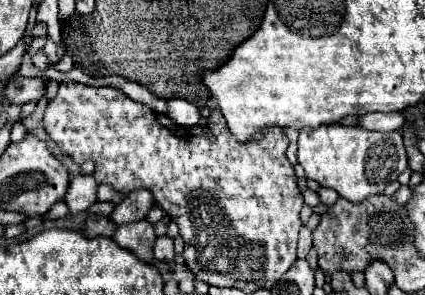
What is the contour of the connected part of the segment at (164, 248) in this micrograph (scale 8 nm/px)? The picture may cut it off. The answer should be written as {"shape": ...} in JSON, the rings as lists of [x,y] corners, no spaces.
{"shape":[[[161,236],[155,242],[155,258],[161,262],[171,262],[175,258],[175,250],[173,250],[173,238],[169,236]]]}

